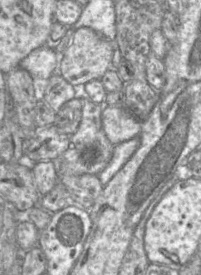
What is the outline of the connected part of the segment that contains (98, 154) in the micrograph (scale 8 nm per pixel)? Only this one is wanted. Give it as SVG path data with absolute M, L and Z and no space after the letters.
M82 96L82 119L68 149L56 160L60 173L98 175L110 162L114 145L102 127L104 105Z

